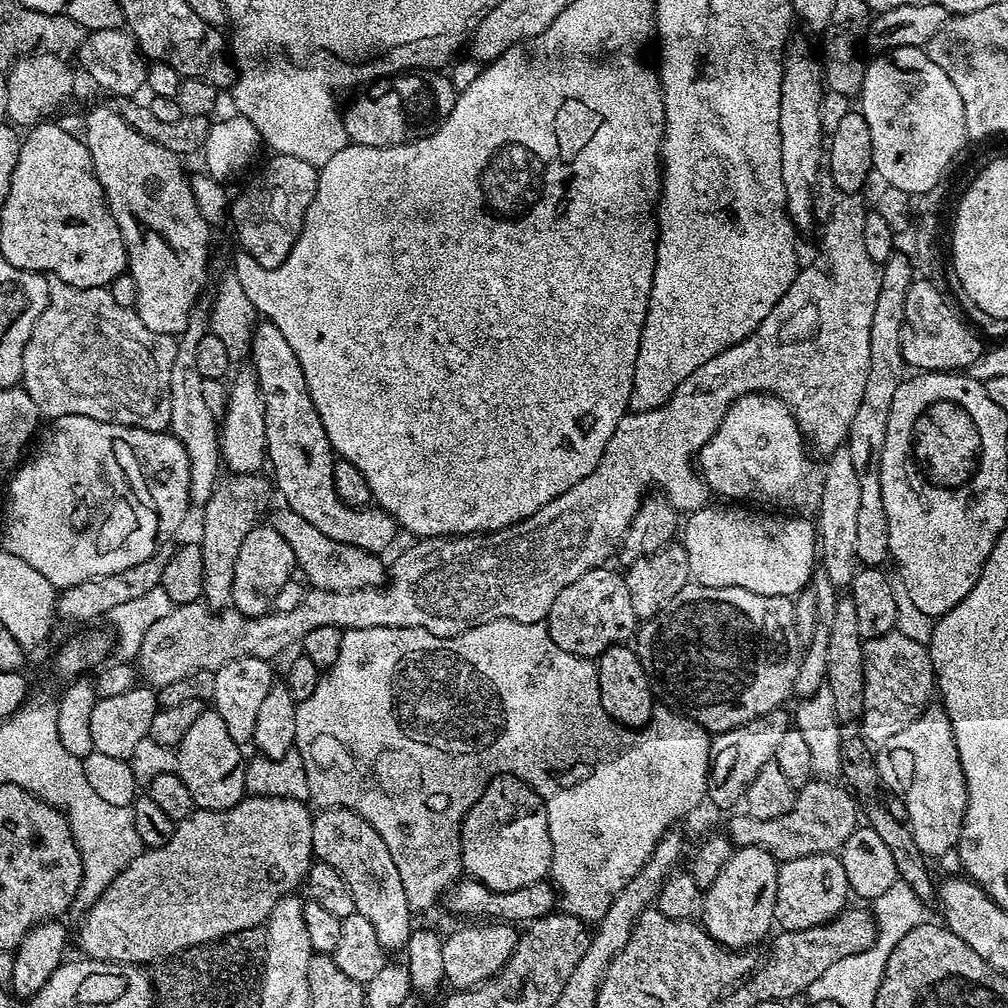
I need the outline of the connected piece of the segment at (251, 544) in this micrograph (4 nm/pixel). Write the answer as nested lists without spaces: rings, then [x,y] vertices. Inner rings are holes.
[[[258,524],[252,528],[243,539],[234,562],[234,579],[229,596],[233,609],[252,618],[269,613],[273,609],[276,594],[291,580],[295,563],[289,543],[270,524]]]

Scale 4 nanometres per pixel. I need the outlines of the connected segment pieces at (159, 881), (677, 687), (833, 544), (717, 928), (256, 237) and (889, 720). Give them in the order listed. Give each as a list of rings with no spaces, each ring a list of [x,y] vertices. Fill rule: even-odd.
[[[245,795],[233,808],[223,808],[220,812],[211,810],[196,810],[180,823],[175,825],[171,838],[167,840],[163,848],[154,848],[141,851],[132,857],[132,861],[124,867],[114,878],[114,882],[102,895],[87,909],[84,921],[80,924],[80,948],[89,960],[105,960],[107,964],[135,964],[148,966],[153,962],[159,962],[169,956],[177,955],[186,948],[193,948],[199,944],[210,944],[214,940],[220,940],[223,936],[229,936],[235,932],[241,932],[247,928],[259,928],[265,923],[272,909],[283,896],[291,896],[297,891],[296,887],[305,883],[309,868],[314,863],[312,854],[312,817],[308,812],[307,803],[291,800],[285,796],[258,796]]]
[[[689,582],[682,590],[678,590],[678,594],[674,594],[674,598],[660,615],[653,616],[652,619],[643,621],[639,625],[634,637],[634,651],[642,662],[653,689],[659,695],[661,692],[669,700],[665,700],[669,705],[683,710],[689,720],[700,724],[709,734],[729,732],[731,728],[742,726],[762,714],[770,714],[770,710],[781,707],[785,703],[783,700],[787,696],[793,695],[794,678],[800,669],[800,657],[802,655],[802,649],[794,630],[794,606],[789,597],[754,594],[754,590],[742,590],[742,586],[722,586],[719,588],[718,586],[706,586],[695,582]]]
[[[847,447],[827,457],[826,464],[828,469],[824,472],[824,485],[820,488],[820,517],[814,520],[818,529],[818,560],[832,584],[848,586],[858,567],[858,502],[862,490],[858,490],[858,474],[854,474]]]
[[[737,847],[725,862],[722,874],[718,874],[705,891],[703,931],[725,949],[751,949],[751,944],[767,941],[773,931],[777,894],[778,862],[775,858],[761,848]]]
[[[269,155],[268,165],[237,194],[230,204],[230,222],[236,227],[236,236],[240,239],[239,247],[250,254],[265,270],[282,266],[298,238],[304,225],[306,210],[316,193],[316,177],[318,168],[304,162],[301,158],[283,155]]]
[[[897,630],[873,640],[864,640],[864,714],[858,721],[858,727],[869,745],[884,744],[886,738],[894,738],[894,734],[906,730],[906,726],[910,726],[910,722],[914,722],[914,718],[918,718],[929,707],[931,700],[928,699],[931,696],[934,696],[934,673],[932,659],[925,645],[914,642]]]

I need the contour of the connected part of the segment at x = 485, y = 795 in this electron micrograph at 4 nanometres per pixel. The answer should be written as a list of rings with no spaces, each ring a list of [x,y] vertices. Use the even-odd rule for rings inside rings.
[[[495,776],[484,785],[478,799],[463,813],[459,842],[463,871],[490,891],[513,892],[543,881],[552,866],[544,804],[538,793],[516,776]],[[507,844],[513,844],[516,852],[504,852]]]

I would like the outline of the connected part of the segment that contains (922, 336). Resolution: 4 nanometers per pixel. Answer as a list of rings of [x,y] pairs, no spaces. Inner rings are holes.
[[[913,279],[906,294],[906,318],[902,326],[902,354],[909,369],[959,373],[978,362],[986,350],[986,344],[979,340],[981,337],[965,323],[953,305],[952,308],[947,298],[930,281]]]

